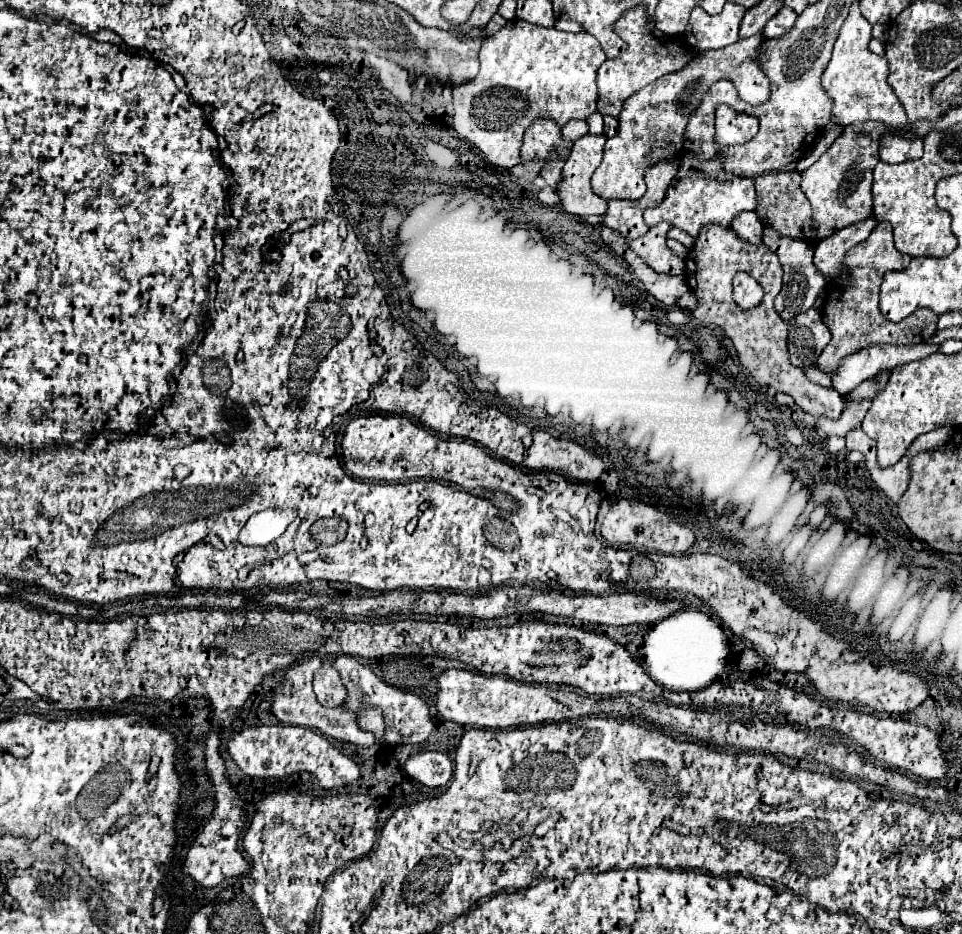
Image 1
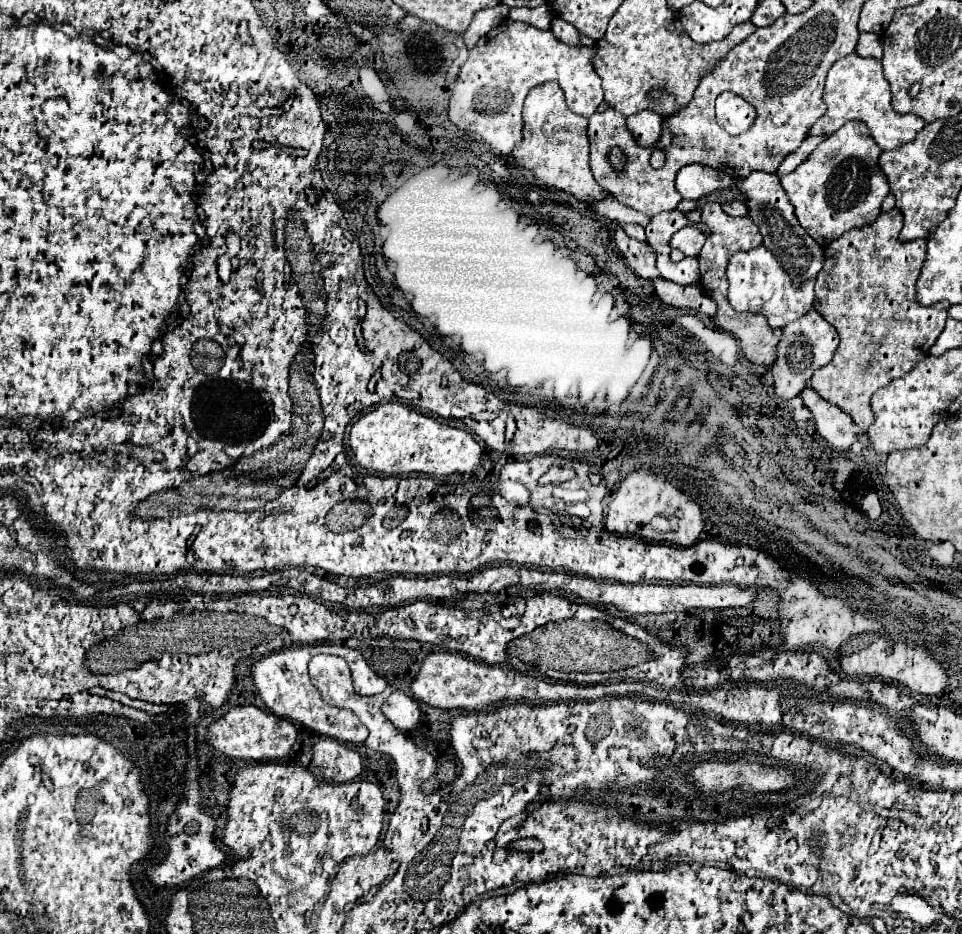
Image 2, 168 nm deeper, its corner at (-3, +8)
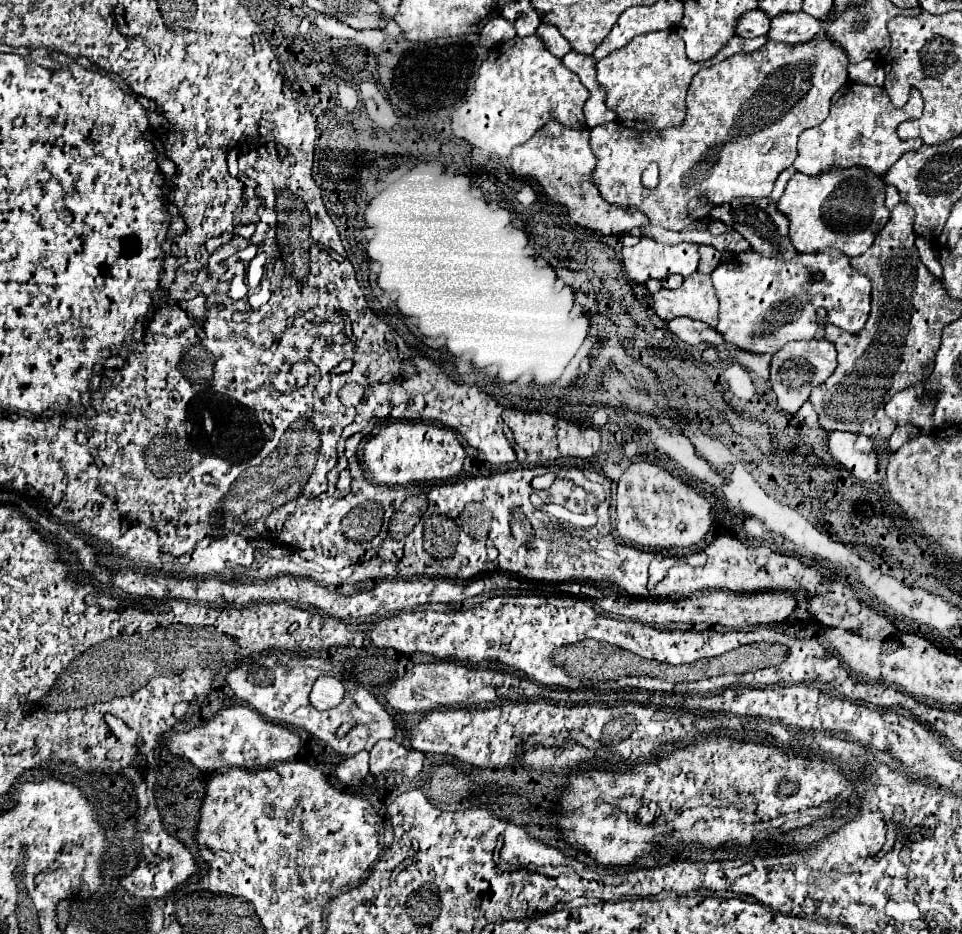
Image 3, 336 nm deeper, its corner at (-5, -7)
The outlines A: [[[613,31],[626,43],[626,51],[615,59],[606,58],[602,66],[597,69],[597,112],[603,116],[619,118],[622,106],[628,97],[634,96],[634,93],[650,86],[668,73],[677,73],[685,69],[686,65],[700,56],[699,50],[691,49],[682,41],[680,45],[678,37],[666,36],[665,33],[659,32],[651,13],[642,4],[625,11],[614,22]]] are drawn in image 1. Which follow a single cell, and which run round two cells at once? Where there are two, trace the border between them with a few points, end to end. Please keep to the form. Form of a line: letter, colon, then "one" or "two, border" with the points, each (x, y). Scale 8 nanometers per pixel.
A: one

